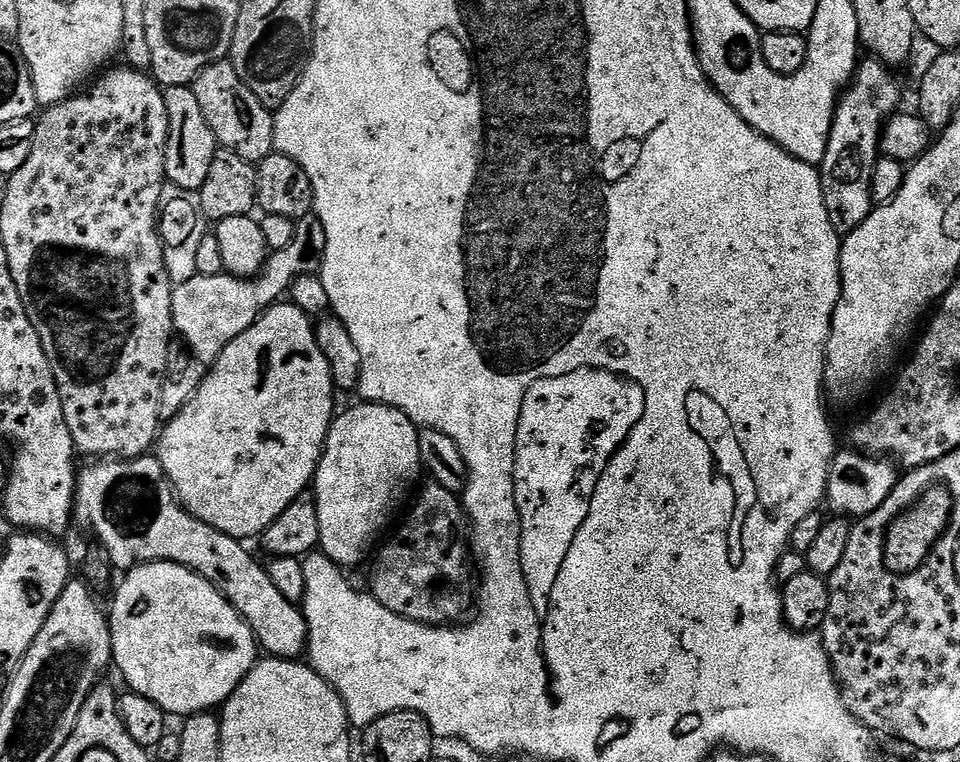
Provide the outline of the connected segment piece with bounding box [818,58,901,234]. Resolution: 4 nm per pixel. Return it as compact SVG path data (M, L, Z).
M875 58L861 59L856 69L852 83L844 89L840 103L836 105L834 122L830 130L828 145L818 165L820 169L820 181L822 182L822 194L826 202L826 214L830 214L830 222L834 230L841 234L856 232L868 220L868 215L874 211L872 202L872 171L878 159L878 141L880 133L894 113L901 107L900 88L892 77L893 69L889 65L881 64Z

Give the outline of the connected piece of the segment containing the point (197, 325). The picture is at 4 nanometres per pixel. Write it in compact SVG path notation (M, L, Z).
M309 214L295 221L295 226L290 246L281 252L272 252L255 276L196 275L190 278L190 282L173 287L172 327L179 339L181 336L201 356L201 361L215 361L224 347L255 324L260 314L277 303L299 276L319 273L320 263L326 254L326 232L322 230L322 222L315 214Z

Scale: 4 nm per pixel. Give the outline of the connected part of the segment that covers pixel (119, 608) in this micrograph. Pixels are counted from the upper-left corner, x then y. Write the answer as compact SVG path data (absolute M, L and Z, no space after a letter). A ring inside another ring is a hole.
M174 562L138 564L134 568L127 569L125 576L128 577L121 582L120 589L117 590L116 597L112 600L112 608L110 604L110 623L112 625L112 664L120 671L121 678L128 683L127 687L133 692L150 698L150 702L154 702L172 718L175 716L187 718L195 716L197 712L212 712L219 709L232 697L234 690L242 682L242 678L246 678L246 674L250 674L250 670L257 662L258 645L256 635L252 633L250 626L240 617L238 610L234 610L234 606L230 606L230 602L214 585L206 582L206 578L202 578L197 572L191 572L186 566Z

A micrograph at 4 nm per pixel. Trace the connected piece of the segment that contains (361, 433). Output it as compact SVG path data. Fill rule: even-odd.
M356 402L353 408L342 412L333 419L328 431L324 453L320 465L316 468L314 495L320 527L319 551L341 568L351 570L355 564L363 562L368 547L377 543L376 535L379 534L380 528L387 526L388 519L395 514L396 503L408 491L413 491L412 483L420 474L422 476L422 465L419 458L418 425L406 418L402 410L394 410L385 404Z

